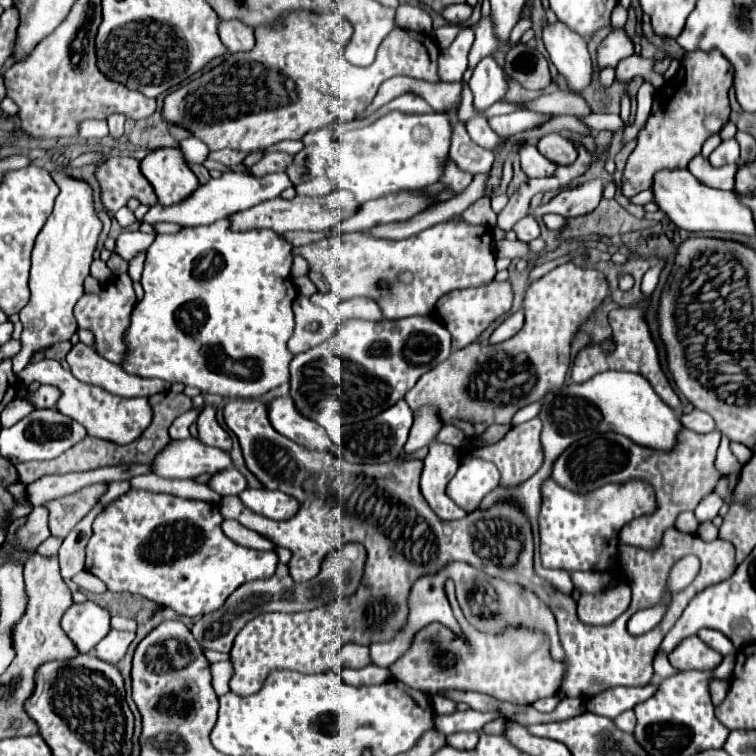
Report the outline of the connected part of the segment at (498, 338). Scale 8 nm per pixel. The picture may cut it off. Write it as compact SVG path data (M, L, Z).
M521 312L515 316L509 316L507 320L503 320L501 322L501 326L497 326L495 328L495 332L491 334L491 338L489 338L489 342L491 344L497 344L497 342L503 342L503 340L509 340L511 336L515 336L519 330L521 330L521 326L523 326L523 318L521 318Z

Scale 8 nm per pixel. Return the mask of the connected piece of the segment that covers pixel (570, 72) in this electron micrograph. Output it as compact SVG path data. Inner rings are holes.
M557 22L543 28L543 42L557 72L567 80L567 86L583 92L593 80L593 62L581 36Z

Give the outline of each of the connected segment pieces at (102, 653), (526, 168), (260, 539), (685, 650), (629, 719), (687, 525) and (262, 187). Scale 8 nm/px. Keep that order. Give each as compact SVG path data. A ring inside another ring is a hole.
M111 630L111 632L95 646L95 656L97 656L99 660L103 660L103 662L117 664L117 662L125 656L125 652L127 652L129 644L133 642L133 638L135 638L135 632Z
M533 142L523 144L519 150L519 156L521 156L521 168L529 178L547 178L555 174L557 166L545 156L541 156L541 152Z
M225 520L223 522L223 532L237 544L241 546L249 546L255 550L275 550L277 546L273 544L273 540L267 540L265 536L259 536L259 532L243 528L237 520Z
M699 636L685 638L671 654L669 662L675 670L711 670L721 664L721 654L707 646Z
M627 710L627 712L619 714L617 718L613 718L613 724L615 724L615 728L621 728L623 732L633 732L633 728L635 728L635 714L633 714L633 710Z
M683 512L683 514L677 518L677 524L675 524L677 530L681 530L681 532L691 532L691 534L697 532L697 526L699 526L699 522L697 522L697 518L695 518L693 512Z
M273 172L266 174L262 178L255 178L251 174L223 174L217 180L209 180L207 184L199 186L191 196L187 196L183 202L173 204L173 206L153 206L145 214L143 222L147 224L159 224L159 222L173 222L179 226L201 226L201 224L211 224L215 220L227 218L239 210L247 210L263 200L277 198L285 188L291 186L291 180L285 172Z

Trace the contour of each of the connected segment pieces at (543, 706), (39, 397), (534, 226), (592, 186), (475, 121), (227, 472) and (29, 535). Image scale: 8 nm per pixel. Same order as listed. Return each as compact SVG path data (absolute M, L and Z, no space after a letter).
M549 696L549 698L543 698L543 700L533 702L533 706L535 706L539 712L553 712L553 710L559 706L559 702L561 702L559 696Z
M41 386L35 394L27 394L25 388L21 388L21 398L31 400L35 404L35 408L53 408L55 400L59 400L59 388L53 386Z
M531 216L521 218L521 220L513 226L513 230L517 232L517 238L519 238L521 242L531 242L531 240L535 240L535 238L539 236L539 224L537 224L537 220L531 218Z
M599 178L587 180L577 188L561 190L549 204L541 204L535 208L535 216L545 212L555 212L561 216L583 216L593 212L593 208L603 198L603 182Z
M473 116L471 120L467 120L465 128L467 128L471 140L475 144L483 146L483 148L493 150L497 146L497 142L499 142L499 136L495 134L495 130L489 126L487 118L483 118L483 116Z
M231 466L231 468L225 468L223 472L217 472L215 476L211 476L211 480L207 482L207 486L211 486L221 496L229 496L229 494L241 494L247 488L247 482Z
M45 506L33 508L31 514L29 514L27 524L17 532L17 542L5 544L3 552L5 552L5 554L11 554L11 552L13 552L15 548L19 548L19 546L35 552L35 548L37 548L43 540L47 540L47 538L51 536L51 534L49 534L49 528L47 528L47 516L49 516L49 512L47 512Z

